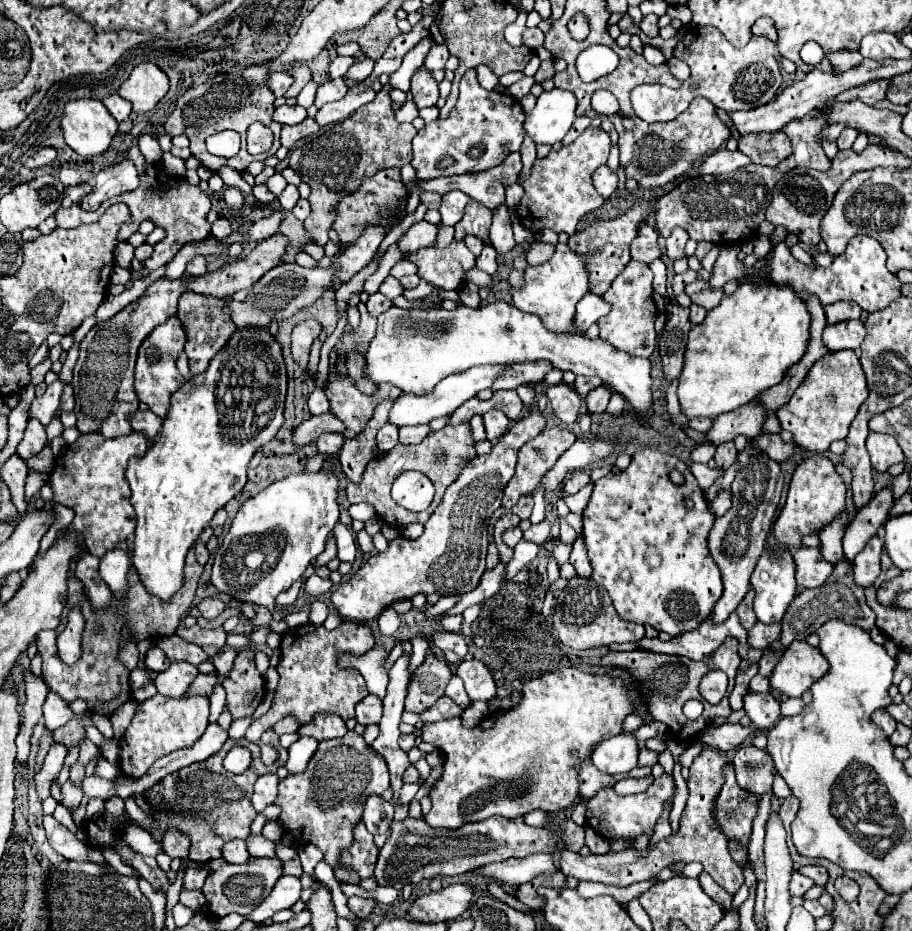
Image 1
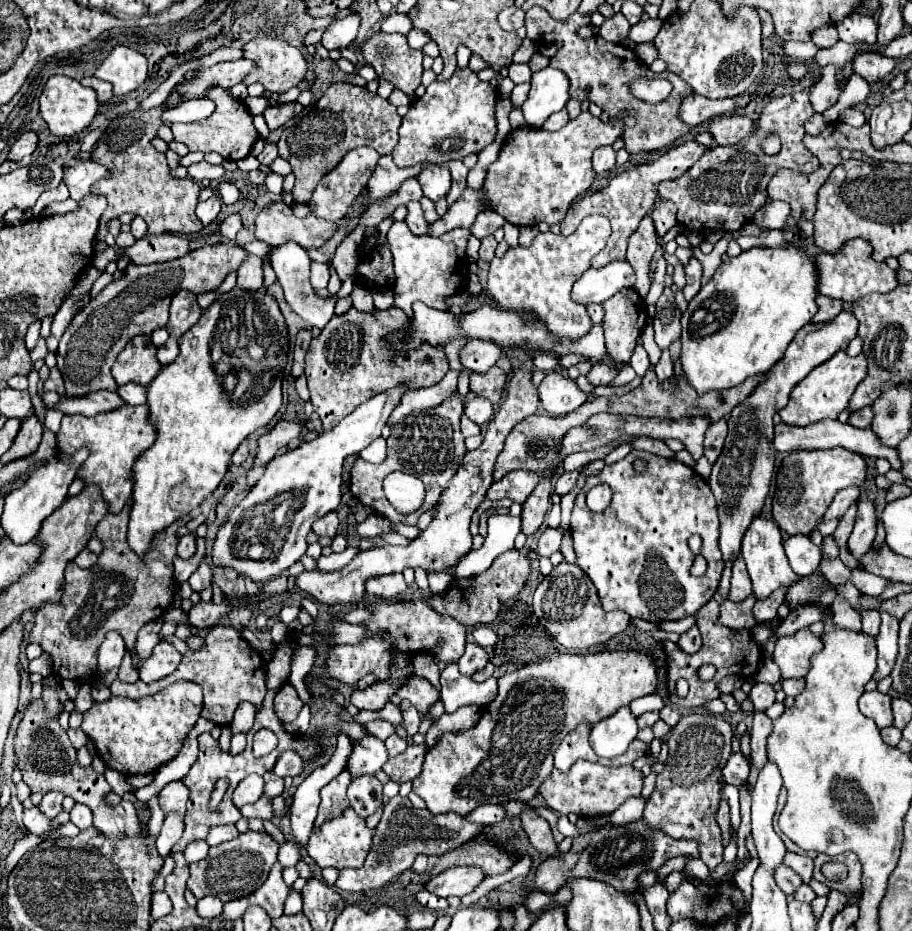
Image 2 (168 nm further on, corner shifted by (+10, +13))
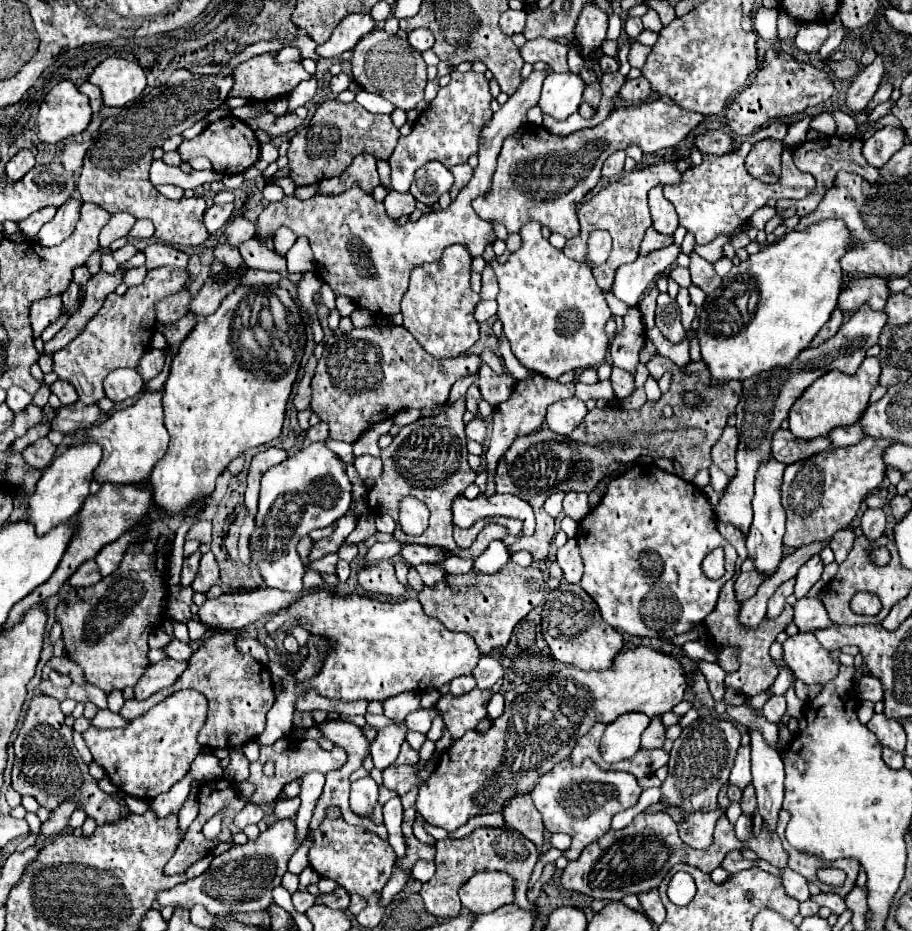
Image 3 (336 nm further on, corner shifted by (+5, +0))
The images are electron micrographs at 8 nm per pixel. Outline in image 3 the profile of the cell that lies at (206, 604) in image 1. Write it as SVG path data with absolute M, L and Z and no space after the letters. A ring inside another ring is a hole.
M207 552L207 554L203 554L203 558L201 558L201 566L199 566L197 578L193 580L191 588L193 588L193 592L207 594L209 588L215 586L217 582L219 582L219 566L217 566L217 562L215 562L213 552Z

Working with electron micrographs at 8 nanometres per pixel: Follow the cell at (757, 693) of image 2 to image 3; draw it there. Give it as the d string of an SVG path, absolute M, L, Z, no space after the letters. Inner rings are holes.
M771 696L771 698L765 702L761 714L763 714L769 722L779 722L779 720L783 718L783 714L785 714L785 696Z

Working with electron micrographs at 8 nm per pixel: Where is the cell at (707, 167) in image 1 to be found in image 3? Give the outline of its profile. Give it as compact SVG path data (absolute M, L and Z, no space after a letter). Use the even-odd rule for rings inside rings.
M661 162L661 164L653 164L653 166L647 166L647 168L641 168L641 170L627 172L621 180L609 184L597 196L593 196L591 200L581 204L581 208L577 212L579 224L581 224L581 232L579 232L579 238L567 240L567 244L563 248L565 256L575 258L575 260L583 260L585 258L585 246L587 246L589 232L595 230L595 228L609 230L609 234L613 238L611 256L609 256L609 260L605 264L597 266L595 272L593 272L599 288L601 290L609 290L611 284L613 284L615 270L619 266L627 264L627 262L635 262L635 258L639 256L641 240L645 236L645 230L651 226L651 212L649 212L649 206L647 206L649 190L655 188L655 186L667 186L667 184L679 186L681 180L683 180L683 172L679 172L679 168L673 162Z

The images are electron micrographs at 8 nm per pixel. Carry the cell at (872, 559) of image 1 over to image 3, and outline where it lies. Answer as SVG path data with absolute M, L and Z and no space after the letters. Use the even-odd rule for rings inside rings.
M865 510L861 518L861 528L867 540L877 540L885 532L885 512L883 510Z

